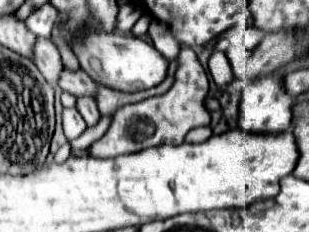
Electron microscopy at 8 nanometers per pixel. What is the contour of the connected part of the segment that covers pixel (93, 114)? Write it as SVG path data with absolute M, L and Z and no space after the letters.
M77 98L77 110L87 122L87 126L95 126L99 122L99 108L93 98Z

